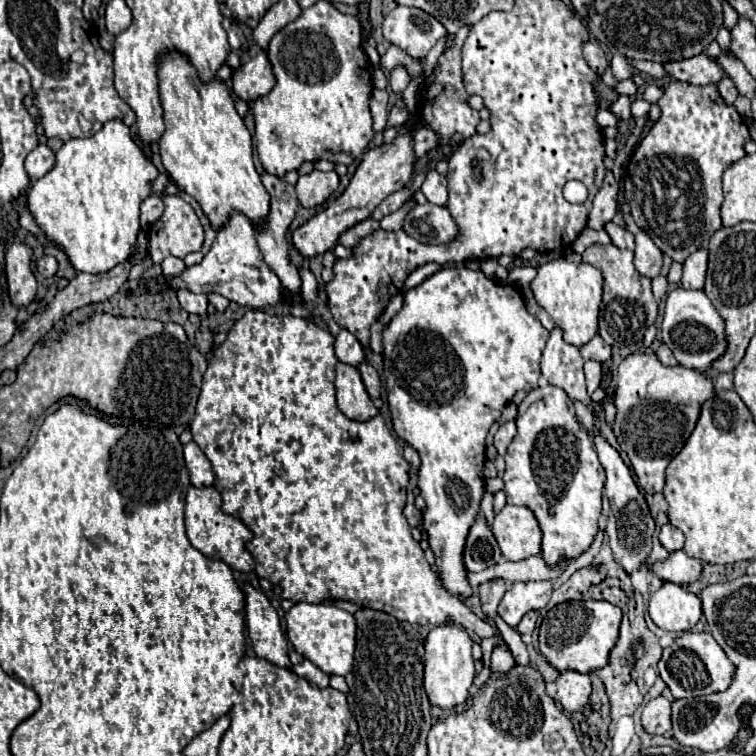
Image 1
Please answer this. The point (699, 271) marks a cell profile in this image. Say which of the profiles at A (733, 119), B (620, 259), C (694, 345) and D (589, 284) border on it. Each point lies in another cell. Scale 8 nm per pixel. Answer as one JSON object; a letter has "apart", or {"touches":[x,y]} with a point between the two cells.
{"A":{"touches":[694,251]},"B":"apart","C":{"touches":[689,288]},"D":"apart"}

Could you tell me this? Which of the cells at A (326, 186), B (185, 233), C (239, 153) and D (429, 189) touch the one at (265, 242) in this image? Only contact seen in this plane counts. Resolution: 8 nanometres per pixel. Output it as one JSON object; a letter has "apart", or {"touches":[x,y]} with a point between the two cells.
{"A":{"touches":[296,196]},"B":"apart","C":{"touches":[269,201]},"D":"apart"}

